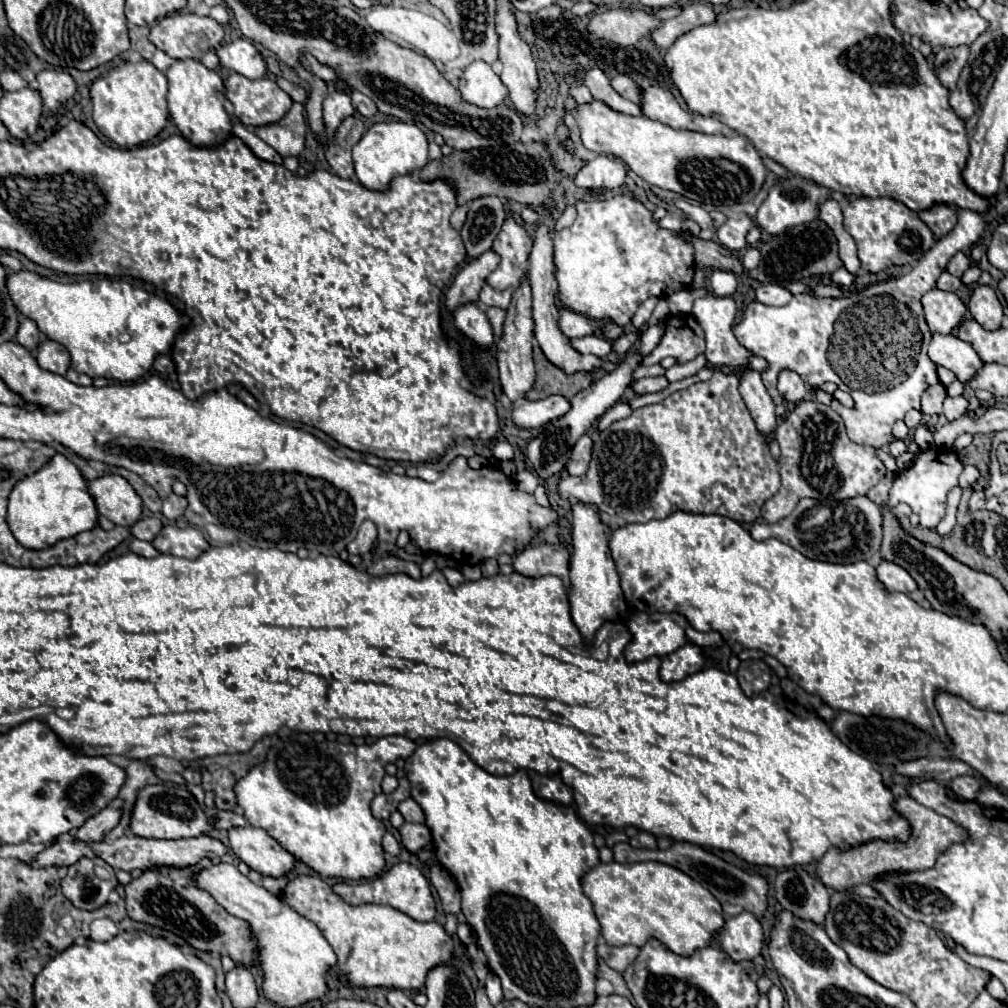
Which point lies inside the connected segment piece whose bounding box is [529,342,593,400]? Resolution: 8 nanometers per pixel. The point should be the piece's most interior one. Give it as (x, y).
(550, 380)

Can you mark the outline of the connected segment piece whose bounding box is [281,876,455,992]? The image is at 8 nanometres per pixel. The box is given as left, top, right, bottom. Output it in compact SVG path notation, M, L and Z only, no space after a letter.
M295 876L283 890L281 900L321 930L339 960L333 974L345 976L347 984L351 980L353 986L385 986L421 992L429 970L453 958L453 938L435 920L417 922L391 906L351 906L319 878Z

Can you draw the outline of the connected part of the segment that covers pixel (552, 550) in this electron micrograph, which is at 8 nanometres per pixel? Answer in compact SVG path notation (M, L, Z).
M565 542L525 548L513 558L513 568L527 578L553 574L559 576L565 586L569 586L569 548Z

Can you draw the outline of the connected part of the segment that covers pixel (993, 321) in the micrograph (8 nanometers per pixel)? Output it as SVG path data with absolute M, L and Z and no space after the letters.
M977 286L969 300L969 312L985 330L999 330L1003 320L1003 308L997 294L989 286Z

